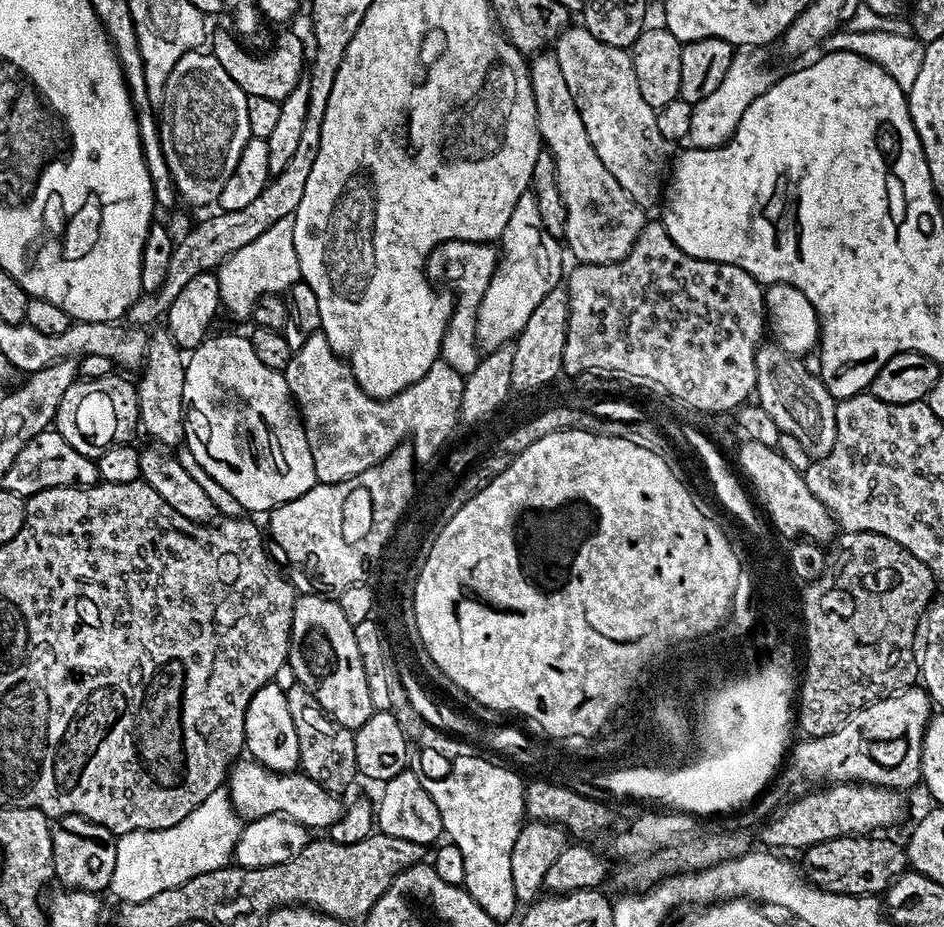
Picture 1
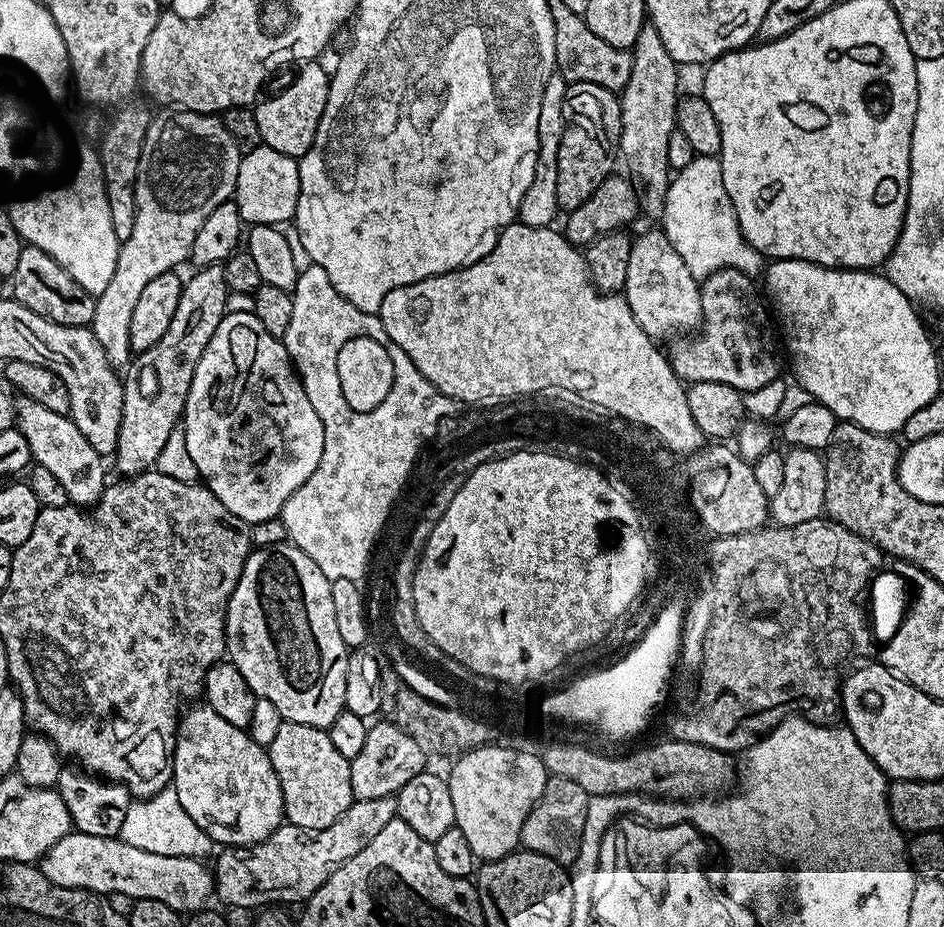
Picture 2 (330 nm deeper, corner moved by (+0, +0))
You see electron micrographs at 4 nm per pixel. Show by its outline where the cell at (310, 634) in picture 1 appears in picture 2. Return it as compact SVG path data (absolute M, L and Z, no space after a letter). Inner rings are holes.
M291 542L275 544L269 548L253 547L252 553L246 558L242 566L242 574L238 578L238 586L234 586L234 594L228 603L228 613L226 614L226 656L233 666L246 678L246 686L256 697L274 705L274 710L278 710L281 721L302 722L306 726L327 729L338 718L338 714L345 711L346 702L346 666L348 665L349 648L346 642L342 642L342 634L338 634L338 621L334 619L334 598L332 597L332 581L314 566L314 558L310 558L302 549L297 548Z

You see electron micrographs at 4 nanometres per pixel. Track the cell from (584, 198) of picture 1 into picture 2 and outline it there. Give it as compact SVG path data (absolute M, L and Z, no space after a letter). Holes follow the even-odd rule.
M663 231L644 232L633 239L630 266L626 270L626 286L622 295L634 318L638 318L638 326L642 326L647 336L672 338L677 334L688 334L699 329L702 312L700 284L697 277L686 270L682 254L678 254L678 250L670 246Z

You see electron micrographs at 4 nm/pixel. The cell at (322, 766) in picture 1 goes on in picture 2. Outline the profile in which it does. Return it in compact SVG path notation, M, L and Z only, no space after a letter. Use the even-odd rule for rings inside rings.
M285 720L278 726L278 734L274 734L274 742L266 746L266 751L282 786L287 823L306 830L326 830L326 826L342 818L353 801L350 762L338 754L325 729Z

